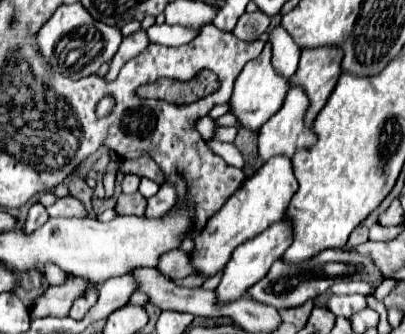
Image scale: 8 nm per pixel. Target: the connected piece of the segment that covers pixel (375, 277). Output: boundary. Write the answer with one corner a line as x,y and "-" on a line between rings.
323,250
321,254
301,262
301,264
287,264
285,260
277,260
269,274
259,280
247,294
255,298
257,302
275,306
277,310
281,308
297,308
303,306
307,300
323,294
331,284
335,282
347,282
347,280
365,280
373,286
379,286
381,282
381,272
371,264
369,258
363,258
361,254
353,254
347,250

